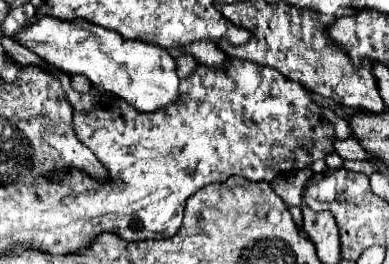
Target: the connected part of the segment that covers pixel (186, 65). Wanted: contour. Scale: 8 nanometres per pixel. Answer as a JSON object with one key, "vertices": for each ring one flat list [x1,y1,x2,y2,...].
{"vertices":[[180,54,176,58,176,64,178,64,178,76,180,78,190,76,190,72,194,72,194,68,198,66,198,62,194,60,194,56,190,56,190,54]]}

